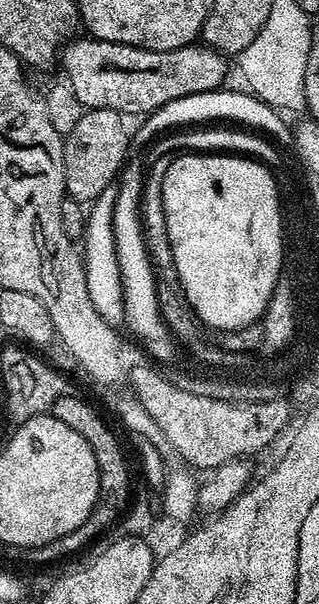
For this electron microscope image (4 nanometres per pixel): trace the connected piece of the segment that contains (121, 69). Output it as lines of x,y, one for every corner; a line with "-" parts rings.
84,37
66,43
59,56
68,76
68,85
84,109
115,110
127,116
150,114
177,98
218,90
224,85
228,61
204,44
171,50
145,50

